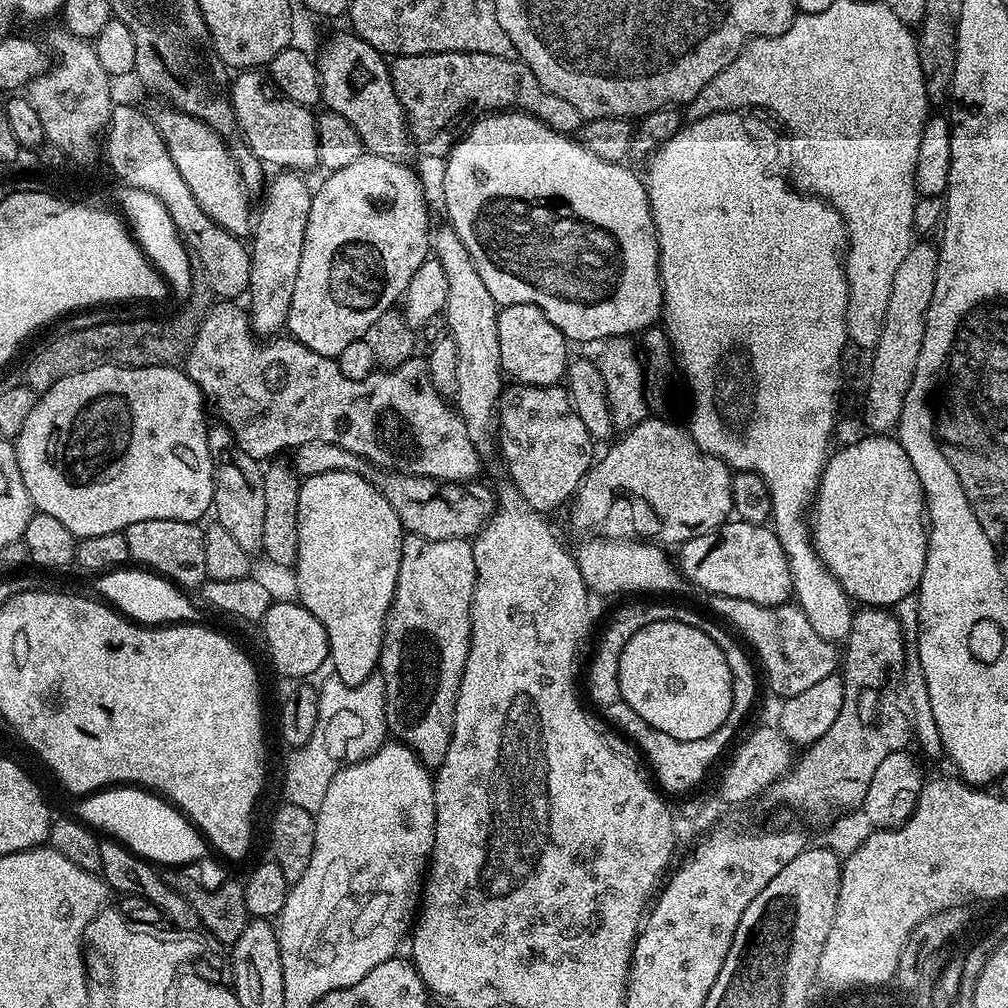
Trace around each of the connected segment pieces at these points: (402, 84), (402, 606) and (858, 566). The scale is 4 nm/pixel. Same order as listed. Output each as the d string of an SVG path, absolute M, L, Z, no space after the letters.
M431 52L417 56L397 56L391 61L392 85L394 94L398 94L398 102L402 104L404 117L408 119L408 134L412 137L415 151L424 156L447 157L448 151L456 145L456 116L475 114L491 114L501 110L519 110L529 116L536 116L555 132L576 134L581 131L582 117L574 105L558 98L558 94L550 94L538 78L519 58L495 56L494 54L478 54L477 52Z
M405 535L392 605L384 623L379 675L384 678L384 727L429 770L439 768L450 746L456 699L472 641L472 595L476 589L474 554L468 540L431 540Z
M872 434L876 436L864 436L861 440L856 440L853 444L848 444L845 448L837 447L835 451L831 453L828 457L828 464L824 467L824 476L820 480L820 485L816 488L814 493L814 499L810 504L810 512L812 508L812 520L810 516L810 535L816 546L816 553L820 555L820 561L824 563L826 567L830 570L830 574L834 574L834 578L838 578L838 582L842 586L842 590L846 590L846 594L850 597L857 605L867 606L869 608L887 608L891 609L893 606L898 605L904 598L907 596L913 595L919 589L920 579L922 578L922 574L924 573L924 567L926 566L926 554L928 553L928 533L929 529L926 527L926 501L924 498L924 489L920 487L920 479L918 478L918 474L914 470L914 466L910 462L910 458L906 454L906 450L902 445L900 445L899 439L895 435L892 434Z

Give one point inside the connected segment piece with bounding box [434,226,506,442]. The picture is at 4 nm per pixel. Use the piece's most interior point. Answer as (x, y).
(471, 310)

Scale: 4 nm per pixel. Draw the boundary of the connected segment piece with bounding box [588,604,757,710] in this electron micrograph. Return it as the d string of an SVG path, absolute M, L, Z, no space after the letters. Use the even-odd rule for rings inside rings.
M640 604L637 608L628 608L625 612L618 613L609 622L608 629L601 634L600 645L597 646L596 653L593 654L592 661L588 664L588 696L598 707L605 708L605 710L617 707L620 695L618 662L622 660L624 644L630 642L630 638L634 638L634 634L638 630L642 630L642 626L650 626L650 622L662 622L663 620L686 622L686 626L694 626L698 630L702 630L702 634L710 634L710 638L714 638L714 642L718 642L722 654L726 654L726 666L730 666L730 674L734 679L740 680L740 704L754 704L757 697L756 676L752 673L753 661L743 647L740 649L736 645L737 637L727 627L719 628L715 624L715 622L717 623L715 619L707 620L702 613L691 612L688 608L675 608L672 604ZM747 655L750 661L748 661Z

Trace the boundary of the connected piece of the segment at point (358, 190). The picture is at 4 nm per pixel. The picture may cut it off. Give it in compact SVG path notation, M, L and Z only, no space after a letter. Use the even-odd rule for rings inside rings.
M361 154L357 160L350 162L350 166L342 166L342 170L327 173L323 177L325 180L321 182L320 189L317 187L313 191L310 214L306 222L306 238L302 246L302 262L298 265L298 279L294 282L294 298L290 302L290 314L286 325L287 331L292 331L289 332L291 339L297 340L299 344L304 344L318 354L337 358L350 342L367 337L370 326L374 326L374 322L378 322L382 314L393 311L395 304L392 303L395 300L397 303L408 291L410 278L414 278L418 266L422 266L422 262L429 259L430 228L428 232L428 204L424 201L424 188L420 185L419 178L406 165L407 163L385 156Z

